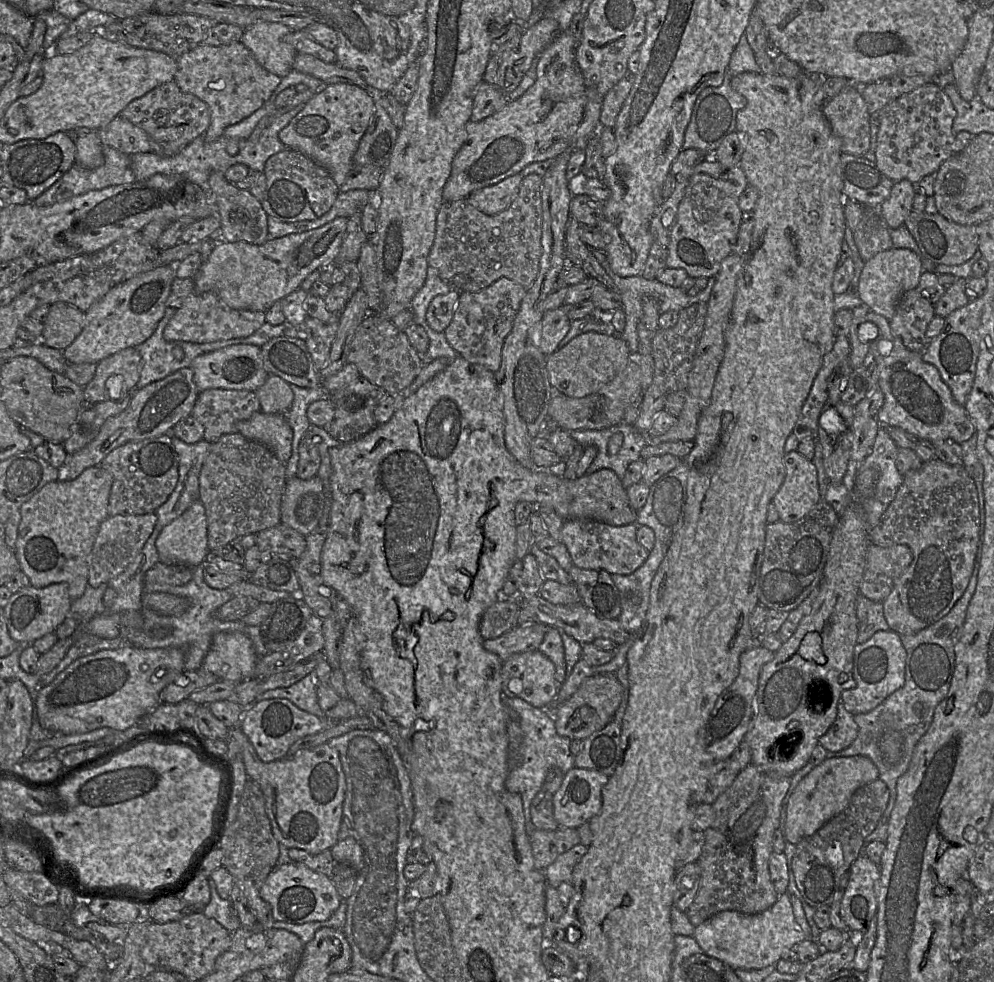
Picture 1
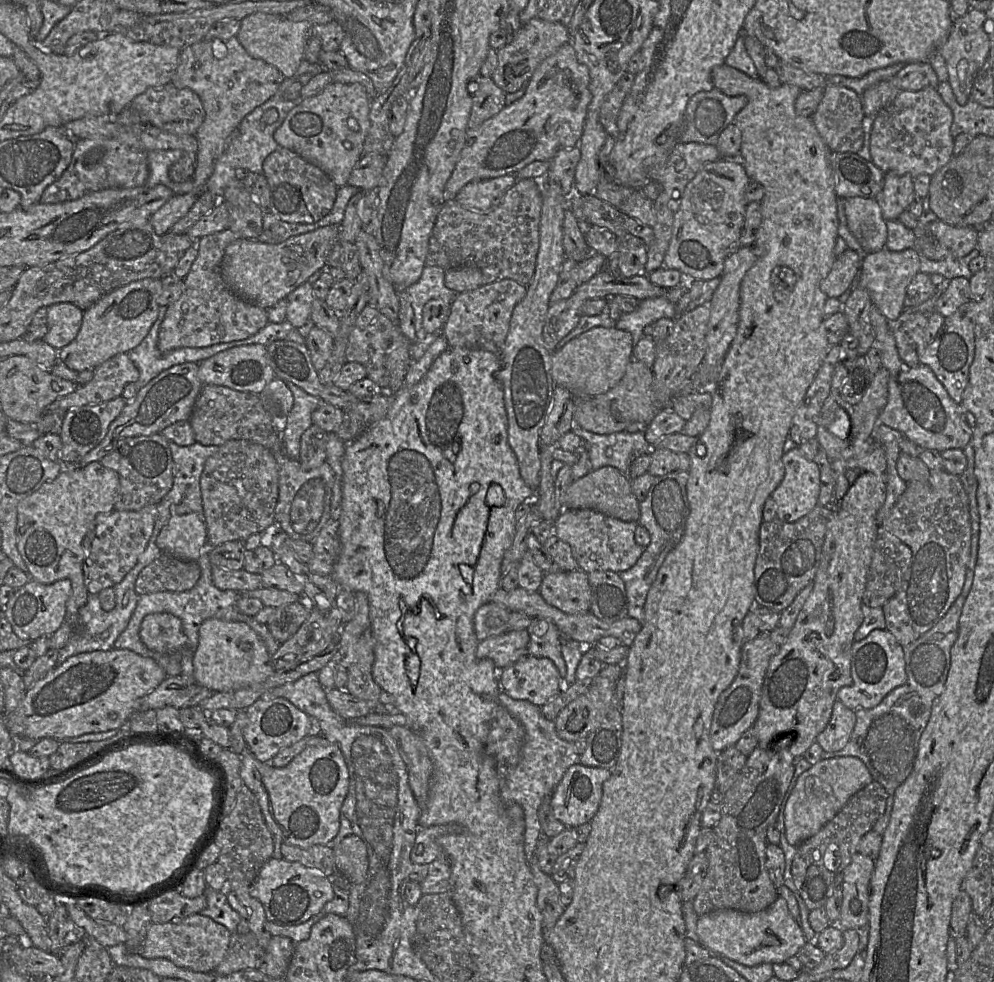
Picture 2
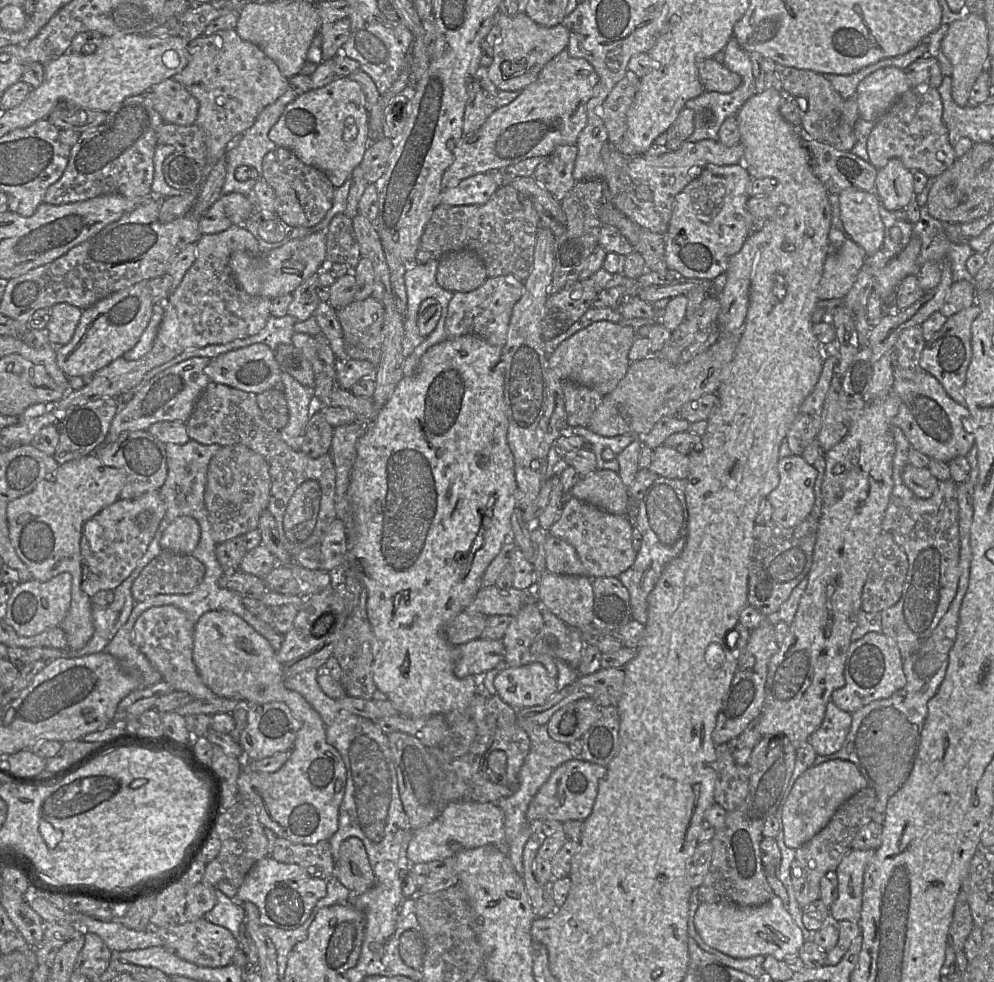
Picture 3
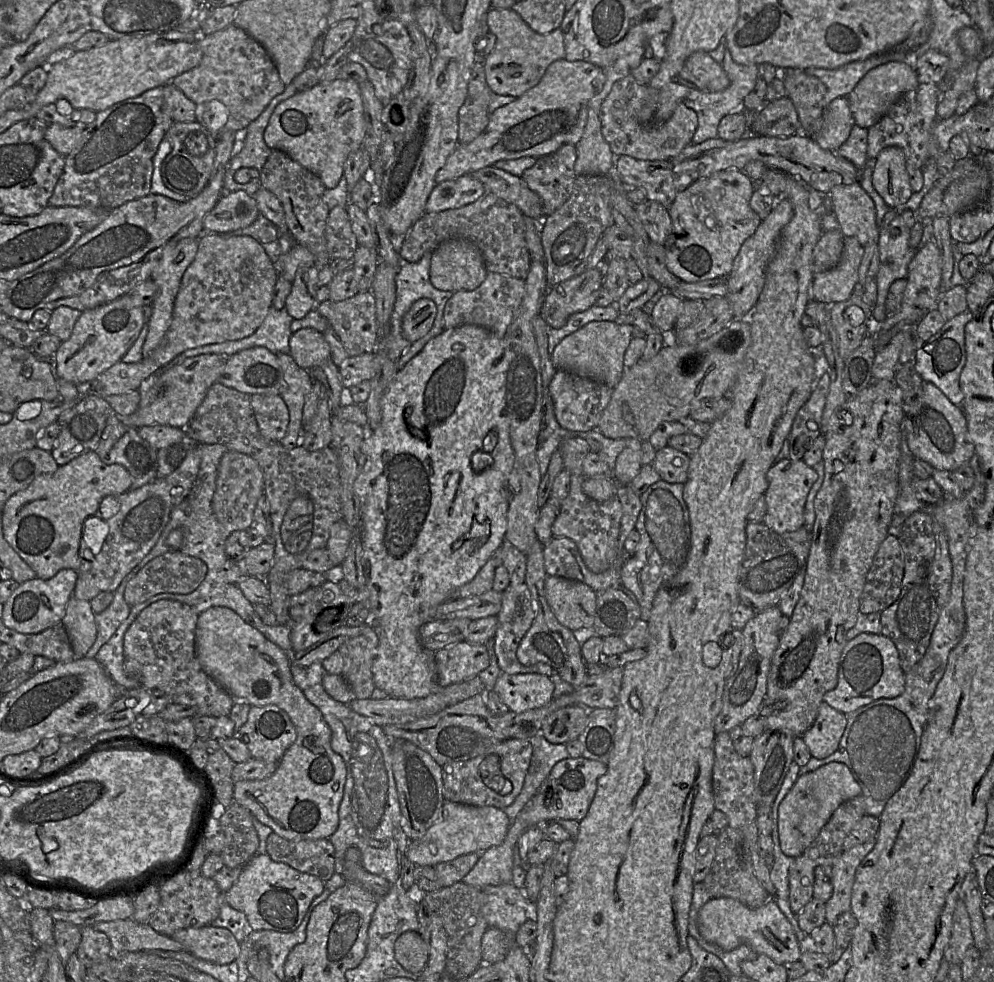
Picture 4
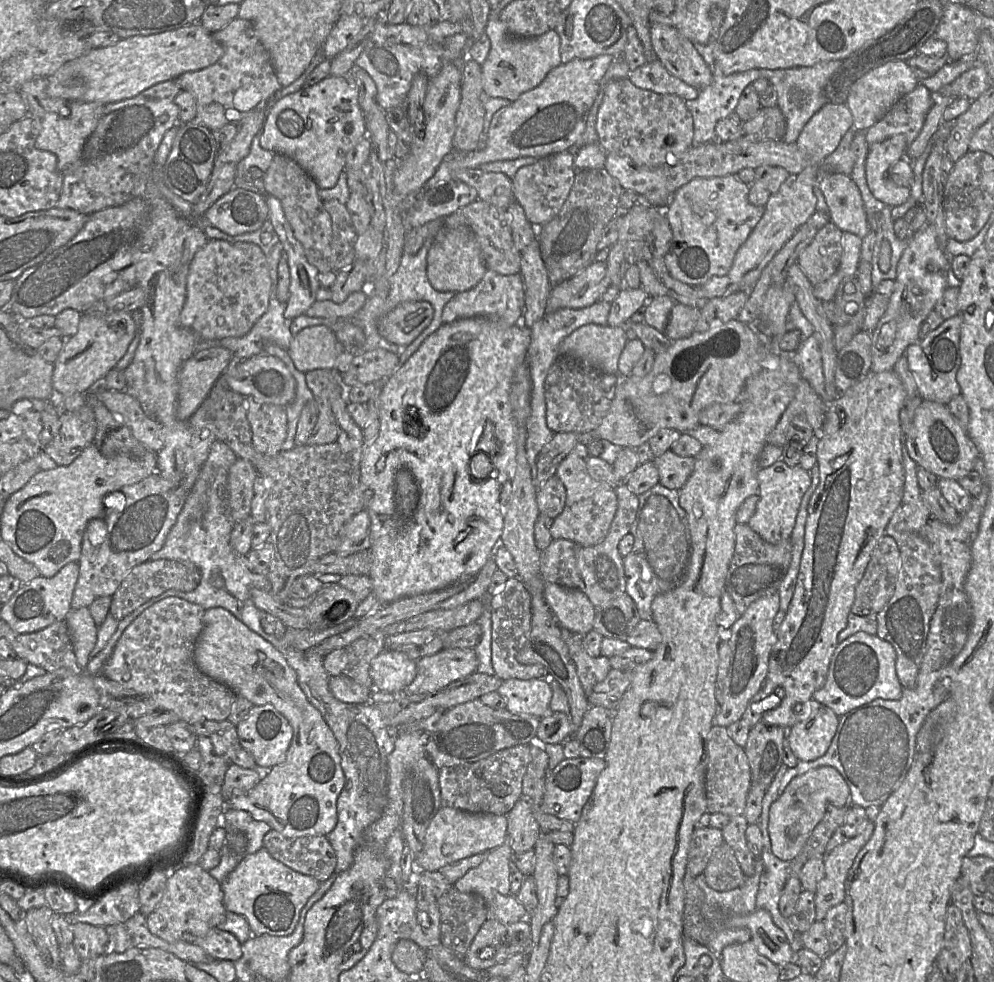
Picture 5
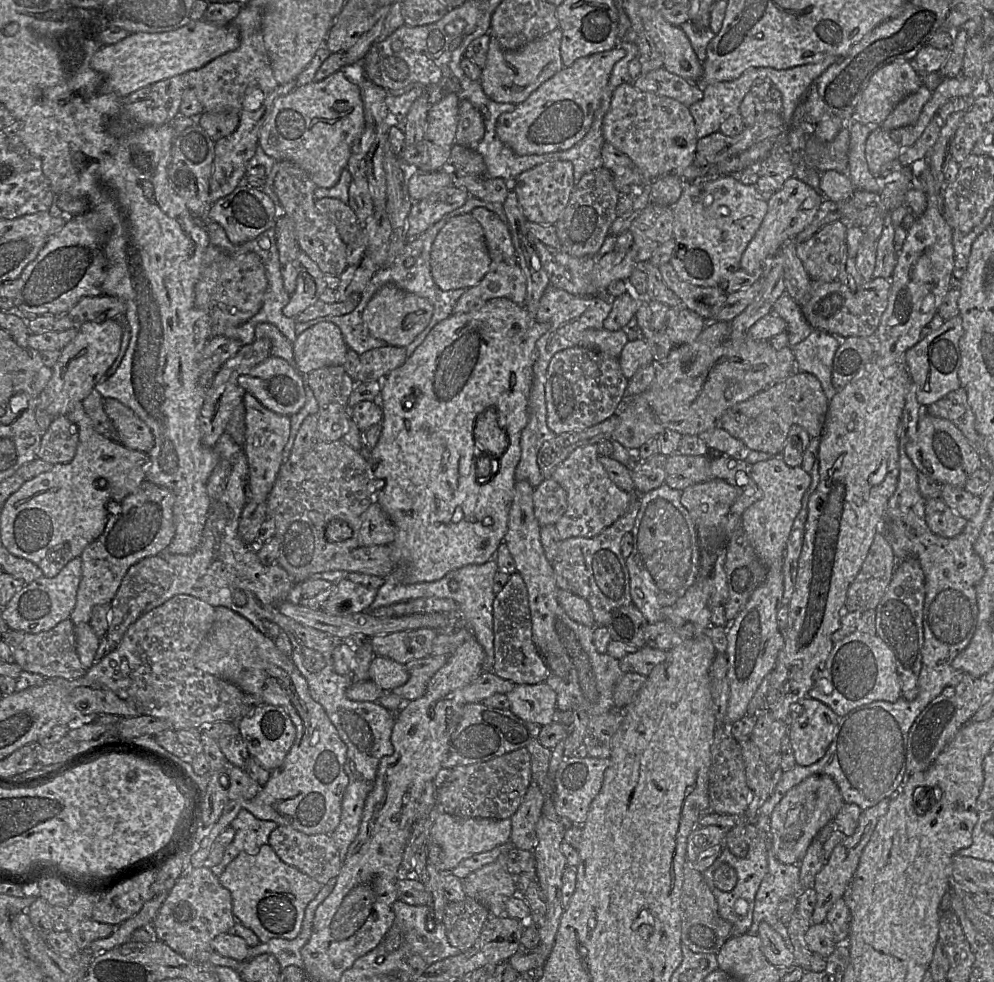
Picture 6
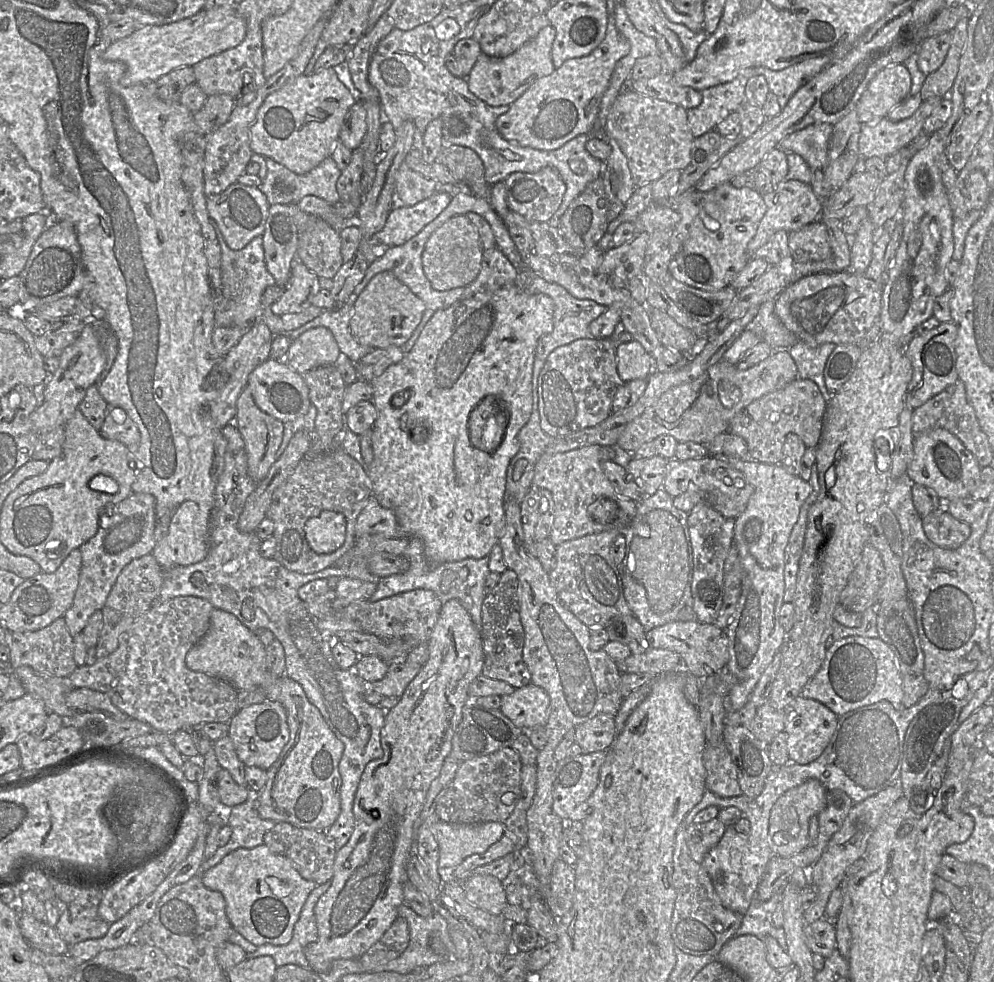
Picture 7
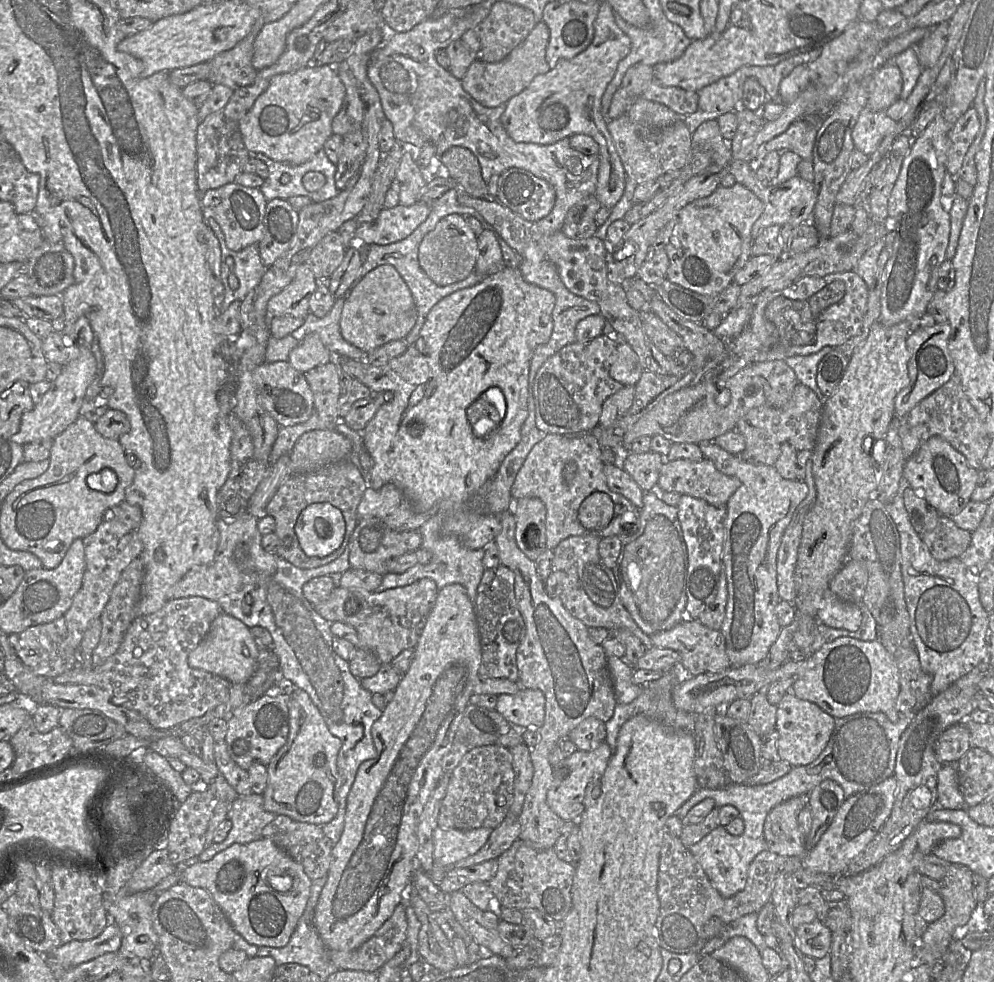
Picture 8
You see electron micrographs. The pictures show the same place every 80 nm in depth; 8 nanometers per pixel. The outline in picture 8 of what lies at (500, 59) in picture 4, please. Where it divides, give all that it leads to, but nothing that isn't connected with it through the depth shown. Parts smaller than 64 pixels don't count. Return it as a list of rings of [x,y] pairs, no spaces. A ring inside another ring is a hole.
[[[543,21],[537,23],[526,39],[504,60],[495,63],[475,60],[461,79],[463,89],[485,107],[494,108],[507,103],[513,96],[523,91],[535,76],[550,70],[546,61],[549,38],[550,30],[546,23]]]

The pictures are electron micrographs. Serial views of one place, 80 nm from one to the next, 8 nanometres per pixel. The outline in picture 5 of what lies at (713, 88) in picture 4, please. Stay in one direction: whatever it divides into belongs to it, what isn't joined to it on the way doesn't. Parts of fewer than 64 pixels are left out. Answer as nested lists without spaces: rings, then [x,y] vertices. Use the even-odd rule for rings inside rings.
[[[650,24],[650,38],[656,58],[670,74],[699,91],[712,83],[710,67],[693,43],[674,26]]]

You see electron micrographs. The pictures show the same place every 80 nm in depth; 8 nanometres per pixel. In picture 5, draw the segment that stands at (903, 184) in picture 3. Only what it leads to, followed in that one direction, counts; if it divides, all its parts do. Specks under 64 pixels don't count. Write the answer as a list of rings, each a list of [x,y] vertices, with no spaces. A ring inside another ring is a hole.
[[[903,134],[869,146],[865,166],[868,186],[874,197],[890,208],[904,204],[911,195],[910,188],[897,185],[890,175],[891,167],[904,158],[907,147]]]

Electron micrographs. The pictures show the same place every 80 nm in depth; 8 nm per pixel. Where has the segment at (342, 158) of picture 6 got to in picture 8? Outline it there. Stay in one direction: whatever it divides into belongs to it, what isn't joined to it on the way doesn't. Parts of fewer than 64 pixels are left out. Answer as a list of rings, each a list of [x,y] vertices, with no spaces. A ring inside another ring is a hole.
[[[311,63],[295,72],[273,76],[267,89],[241,118],[240,131],[250,153],[261,152],[275,161],[299,165],[312,158],[333,134],[332,120],[345,97],[335,66]]]

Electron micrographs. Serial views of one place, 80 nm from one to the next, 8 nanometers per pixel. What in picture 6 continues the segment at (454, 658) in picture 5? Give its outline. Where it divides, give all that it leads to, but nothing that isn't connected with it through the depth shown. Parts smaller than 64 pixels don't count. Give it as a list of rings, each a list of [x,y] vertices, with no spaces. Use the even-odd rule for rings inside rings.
[[[450,655],[427,656],[422,659],[411,660],[405,664],[409,678],[401,686],[387,693],[399,696],[405,701],[412,701],[421,697],[432,676],[447,662]]]

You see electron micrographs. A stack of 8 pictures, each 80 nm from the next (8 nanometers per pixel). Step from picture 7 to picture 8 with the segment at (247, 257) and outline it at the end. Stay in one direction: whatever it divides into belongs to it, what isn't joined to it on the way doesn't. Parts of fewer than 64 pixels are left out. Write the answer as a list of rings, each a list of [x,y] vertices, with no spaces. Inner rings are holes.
[[[205,212],[205,220],[215,233],[221,247],[221,260],[227,264],[227,258],[234,259],[233,273],[239,281],[237,289],[229,286],[227,277],[223,276],[221,265],[221,280],[224,286],[224,294],[221,303],[217,303],[217,312],[220,313],[234,301],[243,301],[249,292],[254,290],[261,282],[267,267],[263,264],[258,243],[251,244],[240,251],[234,251],[227,247],[223,231],[216,219]]]

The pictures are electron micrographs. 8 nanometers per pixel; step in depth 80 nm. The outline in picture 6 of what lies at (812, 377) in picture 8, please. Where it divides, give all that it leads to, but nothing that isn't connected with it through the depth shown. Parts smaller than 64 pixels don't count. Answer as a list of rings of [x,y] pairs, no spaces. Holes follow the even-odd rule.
[[[813,330],[803,341],[790,347],[795,358],[796,373],[815,376],[828,401],[837,393],[831,383],[831,373],[833,357],[841,343],[838,339],[829,333]]]

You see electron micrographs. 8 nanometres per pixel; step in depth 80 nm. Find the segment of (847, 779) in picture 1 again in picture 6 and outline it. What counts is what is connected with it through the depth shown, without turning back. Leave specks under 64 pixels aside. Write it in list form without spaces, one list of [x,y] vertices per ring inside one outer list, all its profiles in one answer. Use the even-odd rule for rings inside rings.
[[[825,774],[810,775],[789,789],[770,814],[770,835],[775,857],[781,863],[798,864],[810,842],[833,820],[843,803],[835,781]]]

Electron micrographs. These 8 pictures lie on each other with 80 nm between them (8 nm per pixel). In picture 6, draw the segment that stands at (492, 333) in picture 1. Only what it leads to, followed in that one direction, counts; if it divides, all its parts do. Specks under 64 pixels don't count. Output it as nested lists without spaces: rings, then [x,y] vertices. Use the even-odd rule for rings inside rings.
[[[491,261],[480,282],[465,289],[455,300],[450,314],[473,311],[495,299],[523,305],[523,286],[524,276],[516,263]]]

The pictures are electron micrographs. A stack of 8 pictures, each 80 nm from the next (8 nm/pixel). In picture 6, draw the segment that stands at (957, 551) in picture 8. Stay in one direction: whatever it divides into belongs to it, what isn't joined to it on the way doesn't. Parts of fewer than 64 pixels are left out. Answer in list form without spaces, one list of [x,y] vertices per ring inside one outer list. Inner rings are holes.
[[[941,497],[926,500],[925,520],[934,534],[944,538],[958,536],[967,524],[967,520],[957,515]]]

